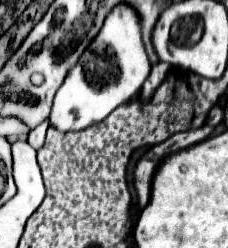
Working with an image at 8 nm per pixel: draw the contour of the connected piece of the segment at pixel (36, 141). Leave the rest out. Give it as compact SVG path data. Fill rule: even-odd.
M43 122L43 124L39 124L37 128L33 128L33 130L29 132L29 144L31 144L33 148L41 148L41 146L44 145L47 128L49 128L49 122Z

